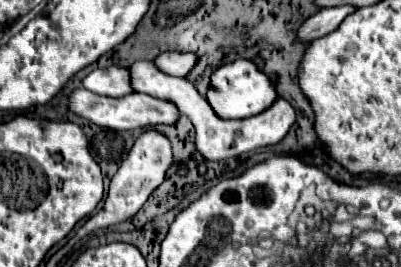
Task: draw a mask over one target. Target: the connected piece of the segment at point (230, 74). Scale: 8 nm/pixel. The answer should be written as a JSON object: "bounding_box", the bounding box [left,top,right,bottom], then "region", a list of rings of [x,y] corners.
{"bounding_box":[206,59,278,119],"region":[[[236,59],[234,63],[222,65],[210,81],[210,89],[206,93],[208,103],[216,111],[216,115],[224,119],[242,119],[242,117],[252,117],[254,113],[266,111],[276,99],[278,93],[274,91],[274,83],[270,77],[250,59]]]}

